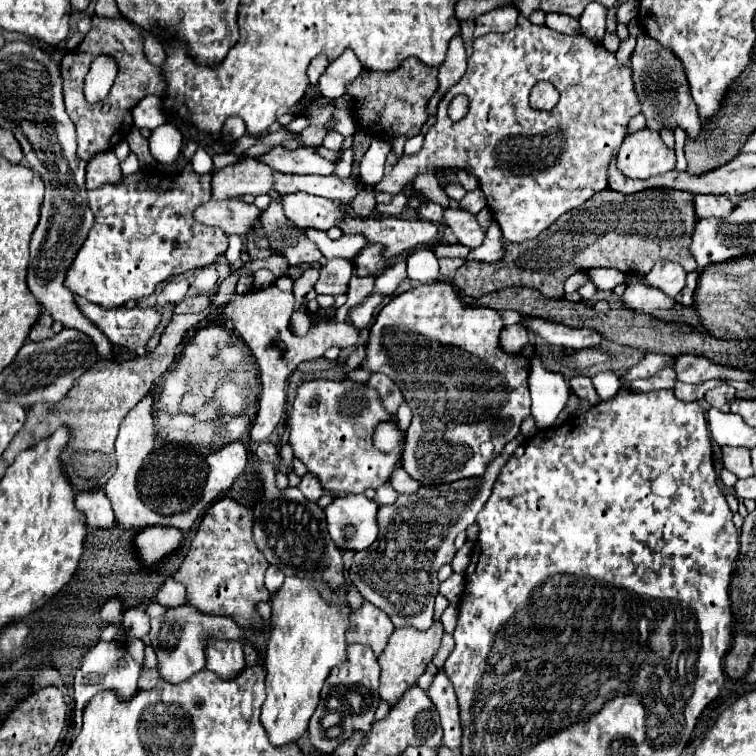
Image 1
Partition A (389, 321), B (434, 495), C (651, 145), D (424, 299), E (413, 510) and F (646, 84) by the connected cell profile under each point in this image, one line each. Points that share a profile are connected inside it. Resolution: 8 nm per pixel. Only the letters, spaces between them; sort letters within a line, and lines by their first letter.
A D
B E
C
F

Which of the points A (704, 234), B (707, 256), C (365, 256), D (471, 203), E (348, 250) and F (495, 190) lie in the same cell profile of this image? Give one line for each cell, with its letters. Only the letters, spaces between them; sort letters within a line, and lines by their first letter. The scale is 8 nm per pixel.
A B
C
D
E
F

